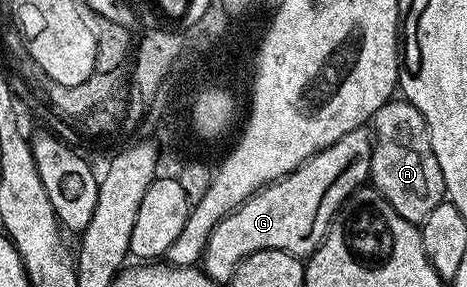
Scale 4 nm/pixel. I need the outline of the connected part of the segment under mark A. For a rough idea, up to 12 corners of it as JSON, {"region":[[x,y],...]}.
{"region":[[375,114],[369,182],[422,224],[445,201],[425,116]]}

